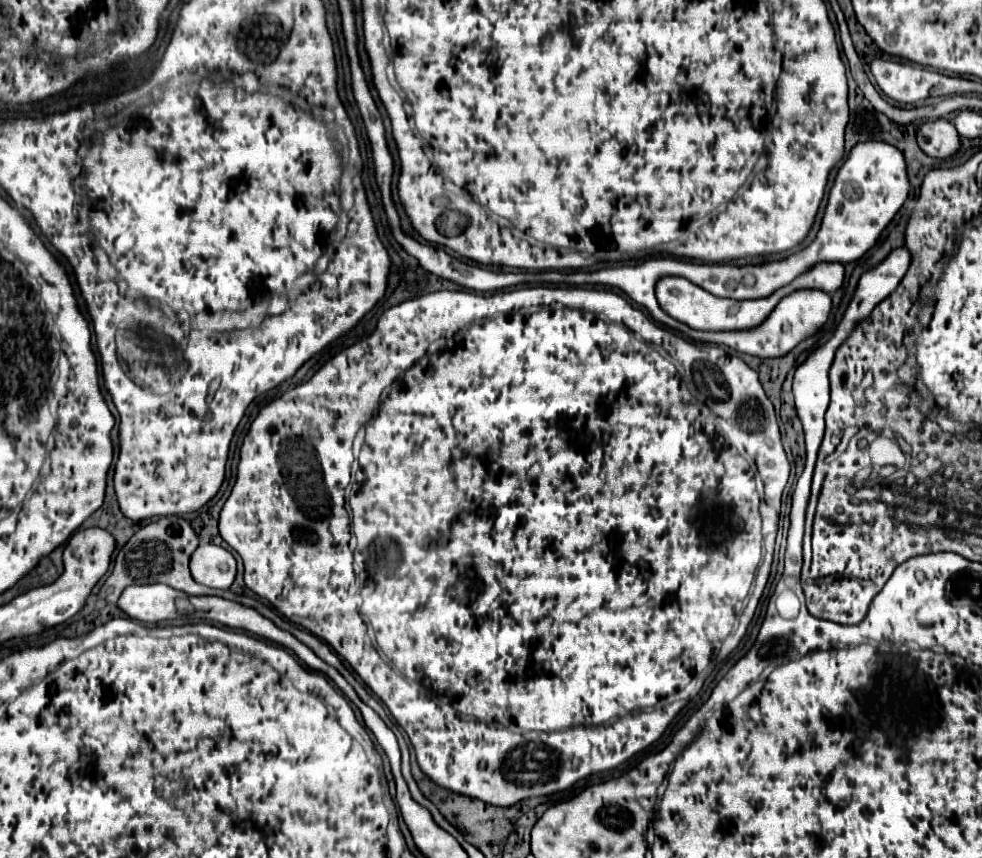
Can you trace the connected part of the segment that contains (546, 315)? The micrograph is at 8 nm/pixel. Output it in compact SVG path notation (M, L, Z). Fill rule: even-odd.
M524 287L524 289L512 289L512 291L496 291L496 293L490 293L490 295L476 295L476 293L468 293L468 291L436 291L436 293L428 293L428 295L422 295L422 297L416 297L416 299L410 299L410 301L404 301L404 303L400 303L400 305L396 305L396 307L392 307L392 309L388 309L388 311L384 311L384 315L382 315L382 317L380 317L380 321L378 321L378 327L376 327L376 331L374 331L374 333L372 333L372 335L370 335L370 337L366 337L366 339L362 339L362 341L358 341L358 343L354 343L354 345L352 345L352 347L348 347L348 349L344 349L344 351L340 351L340 353L338 353L338 355L334 355L334 357L332 357L332 359L330 359L330 361L328 361L328 363L326 363L326 365L324 365L324 367L320 367L320 369L318 369L318 371L316 371L316 373L314 373L314 375L312 375L312 377L310 377L310 379L308 379L308 381L304 381L304 383L300 383L300 385L296 385L296 387L294 387L294 389L290 389L290 391L286 391L286 393L284 393L284 395L282 395L282 397L278 397L278 399L274 399L274 401L272 401L272 403L268 403L268 405L266 405L266 407L262 407L262 409L260 409L260 413L258 413L258 417L256 417L256 419L254 419L254 421L252 421L252 425L250 425L250 431L248 431L248 435L246 435L246 437L244 437L244 443L242 443L242 449L240 449L240 463L238 463L238 477L236 477L236 483L234 483L234 489L232 489L232 493L230 493L230 497L228 497L228 501L226 501L226 503L224 503L224 507L222 507L222 511L220 511L220 535L222 535L222 539L224 539L224 541L226 541L226 543L228 543L228 545L230 545L230 547L232 547L232 549L234 549L234 551L236 551L236 553L238 553L238 555L240 555L240 557L242 557L242 561L244 561L244 583L246 583L246 587L248 587L248 589L252 589L252 591L254 591L254 593L256 593L256 595L258 595L258 597L262 597L262 599L266 599L266 601L270 601L270 603L272 603L272 605L274 605L274 607L276 607L276 609L278 609L278 611L280 611L280 613L282 613L282 615L286 615L286 617L288 617L288 619L290 619L290 621L292 621L292 623L296 623L296 625L302 625L302 627L304 627L304 629L308 629L308 631L310 631L310 633L314 633L314 635L316 635L316 637L320 637L320 639L322 639L322 641L326 641L326 643L328 643L328 645L330 645L330 647L332 647L332 649L334 649L334 651L336 651L336 653L338 653L338 655L340 655L340 657L342 657L342 659L346 659L346 661L348 661L348 663L350 663L350 667L352 667L352 669L354 669L354 671L356 671L356 673L358 673L358 675L360 675L360 679L362 679L362 681L364 681L364 683L366 683L366 685L368 685L368 687L370 687L370 689L372 689L372 691L374 691L374 693L376 693L376 695L378 695L378 697L380 697L380 699L382 699L382 703L384 703L384 705L386 705L386 707L388 707L388 709L390 709L390 713L392 713L392 717L394 717L394 719L396 719L396 721L398 721L398 725L400 725L400 727L402 727L402 729L404 729L404 731L406 731L406 733L408 733L408 737L410 737L410 743L412 743L412 747L414 747L414 753L416 753L416 759L418 759L418 765L420 765L420 769L422 769L422 771L424 771L424 773L426 773L426 775L428 775L428 777L430 777L430 779L432 779L432 781L434 781L434 783L438 783L438 785L440 785L440 787L446 787L446 789L450 789L450 791L456 791L456 793L462 793L462 795L468 795L468 797L474 797L474 799L480 799L480 801L484 801L484 803L490 803L490 805L498 805L498 807L510 807L510 805L514 805L514 803L518 803L518 801L524 801L524 799L530 799L530 797L542 797L542 795L550 795L550 793L556 793L556 791L564 791L564 789L568 789L568 787L572 787L572 785L574 785L574 783L576 783L576 781L580 781L580 779L584 779L584 777L588 777L588 775L592 775L592 773L600 773L600 771L608 771L608 769L616 769L616 767L618 767L618 765L620 765L620 763L624 763L624 761L628 761L628 759L630 759L630 757L632 757L632 755L636 755L636 753L638 753L638 751L642 751L642 749L646 749L646 747L648 747L648 745L650 745L650 743L654 743L654 741L656 741L656 739L658 739L658 737L660 737L660 735L662 735L662 733L664 733L664 731L666 731L666 727L668 727L668 723L670 723L670 721L672 721L672 719L674 719L674 717L676 717L676 713L678 713L678 711L680 711L680 709L683 709L683 708L684 708L684 707L685 707L685 706L686 706L686 704L687 704L687 703L688 703L688 702L689 702L689 701L690 701L690 700L691 700L691 699L693 699L693 698L694 698L694 697L695 697L695 696L696 696L696 695L697 695L697 694L698 694L698 693L699 693L699 691L700 691L700 690L701 690L701 688L702 688L702 686L703 686L703 684L704 684L704 682L705 682L705 680L706 680L706 679L707 679L707 677L706 677L706 676L709 676L709 675L710 675L710 673L711 673L711 672L712 672L712 670L713 670L713 669L714 669L714 667L715 667L715 665L716 665L716 664L717 664L717 663L719 663L719 662L721 662L721 661L722 661L722 660L724 660L724 659L725 659L725 658L726 658L726 657L727 657L727 656L728 656L728 655L729 655L729 654L730 654L730 653L731 653L731 652L732 652L732 651L734 651L734 650L735 650L735 649L736 649L736 647L737 647L737 646L738 646L738 645L739 645L739 643L740 643L740 642L741 642L741 640L742 640L742 638L743 638L743 637L744 637L744 635L745 635L745 634L746 634L746 632L747 632L747 629L748 629L748 627L749 627L749 625L750 625L750 623L751 623L751 621L752 621L752 619L753 619L753 617L754 617L754 614L755 614L755 610L756 610L756 608L757 608L757 606L758 606L758 603L759 603L759 601L760 601L760 599L761 599L761 597L762 597L762 595L763 595L763 592L764 592L764 589L765 589L765 587L766 587L766 584L767 584L767 582L768 582L768 579L769 579L769 576L770 576L770 572L771 572L771 565L772 565L772 562L773 562L773 556L774 556L774 554L773 554L773 553L774 553L774 550L772 550L772 549L770 549L770 550L769 550L769 549L766 549L766 547L765 547L765 546L773 546L773 540L776 540L776 536L777 536L777 532L775 532L775 533L770 533L770 534L768 534L768 535L767 535L767 536L766 536L766 537L764 537L764 536L763 536L763 535L762 535L762 518L761 518L761 515L760 515L760 511L759 511L759 507L760 507L760 502L761 502L761 500L764 500L764 493L766 493L766 502L765 502L765 503L766 503L766 504L767 504L767 505L768 505L768 506L770 506L770 507L772 507L772 509L773 509L773 510L774 510L774 511L775 511L775 510L776 510L776 509L780 509L780 506L781 506L781 503L782 503L782 501L781 501L781 497L782 497L782 491L784 491L784 487L786 487L786 481L788 481L788 475L790 475L790 463L788 463L788 457L786 457L786 451L784 451L784 447L782 447L782 439L780 439L780 429L778 429L778 421L776 421L776 415L774 415L774 405L772 405L772 403L770 403L770 399L768 399L768 397L766 397L766 393L764 393L764 389L762 389L762 385L760 385L760 381L758 381L758 373L756 373L756 371L754 371L754 369L750 369L750 367L748 367L748 365L746 365L746 363L744 363L744 361L742 361L742 359L740 359L740 357L734 357L734 355L722 355L722 357L720 357L720 359L716 359L716 361L710 361L710 355L708 355L708 351L704 351L704 349L698 349L698 343L692 343L692 341L688 341L688 339L684 339L684 337L680 337L680 335L678 335L678 333L674 333L674 331L670 331L670 329L666 329L666 327L660 327L660 325L658 325L658 323L654 323L654 321L652 321L652 319L648 319L648 317L646 317L646 315L644 315L644 313L642 313L642 311L640 311L640 309L636 309L636 307L632 307L632 305L630 305L630 303L628 303L628 301L626 301L626 299L622 299L622 297L620 297L620 295L616 295L616 293L614 293L614 291L608 291L608 289L582 289L582 287ZM722 419L726 419L726 421L728 421L728 423L730 423L730 427L724 427L724 429L722 429L722 425L720 425L720 423L722 423ZM354 435L356 435L356 437L355 437L355 440L354 440L354 445L353 445L353 450L354 450L354 452L360 452L360 454L359 454L359 453L354 453L354 455L355 455L355 459L356 459L356 460L357 460L357 459L358 459L358 461L354 461L354 462L353 462L353 464L352 464L352 439L354 439ZM348 483L350 483L350 484L349 484L349 486L348 486L348 487L347 487L347 488L346 488L346 493L345 493L345 497L346 497L346 499L348 499L348 498L349 498L349 504L350 504L350 507L351 507L351 511L352 511L352 521L350 521L350 515L348 515L348 513L346 513L346 507L344 507L344 487L346 487L346 485L348 485ZM352 535L356 535L356 551L352 551ZM524 731L540 731L540 733L538 733L538 735L522 735L522 733L524 733Z

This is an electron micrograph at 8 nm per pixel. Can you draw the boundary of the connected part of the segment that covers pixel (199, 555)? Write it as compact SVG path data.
M200 545L190 559L192 577L212 589L230 589L236 579L234 555L218 545Z

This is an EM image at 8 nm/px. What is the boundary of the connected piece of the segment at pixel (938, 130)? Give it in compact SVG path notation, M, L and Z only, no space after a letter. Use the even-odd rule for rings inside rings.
M928 119L916 131L918 147L938 159L946 159L958 151L960 141L954 125L948 119Z

